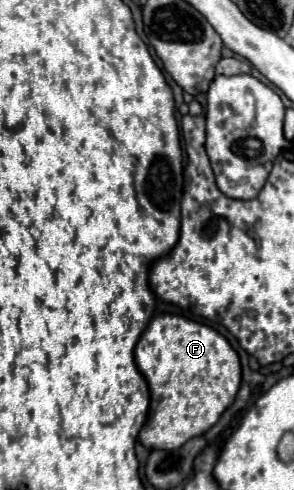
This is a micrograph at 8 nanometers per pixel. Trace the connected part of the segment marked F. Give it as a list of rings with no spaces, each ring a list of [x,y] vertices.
[[[156,315],[142,333],[134,355],[140,373],[148,381],[154,405],[138,437],[148,449],[172,451],[188,439],[204,435],[234,403],[240,389],[240,359],[226,337],[182,315]]]

